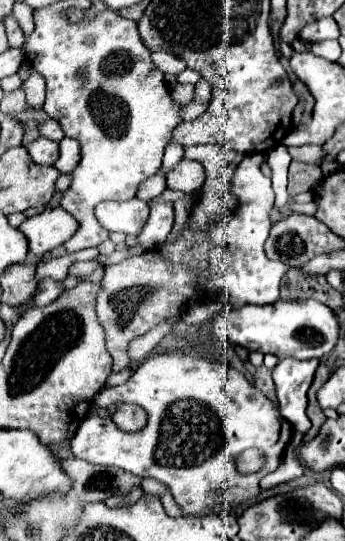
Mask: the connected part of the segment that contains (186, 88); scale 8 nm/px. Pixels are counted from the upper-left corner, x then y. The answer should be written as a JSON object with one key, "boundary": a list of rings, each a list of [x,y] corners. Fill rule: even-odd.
{"boundary":[[[176,84],[172,88],[172,96],[176,96],[176,100],[182,102],[182,106],[186,106],[194,98],[194,88],[194,84]]]}

